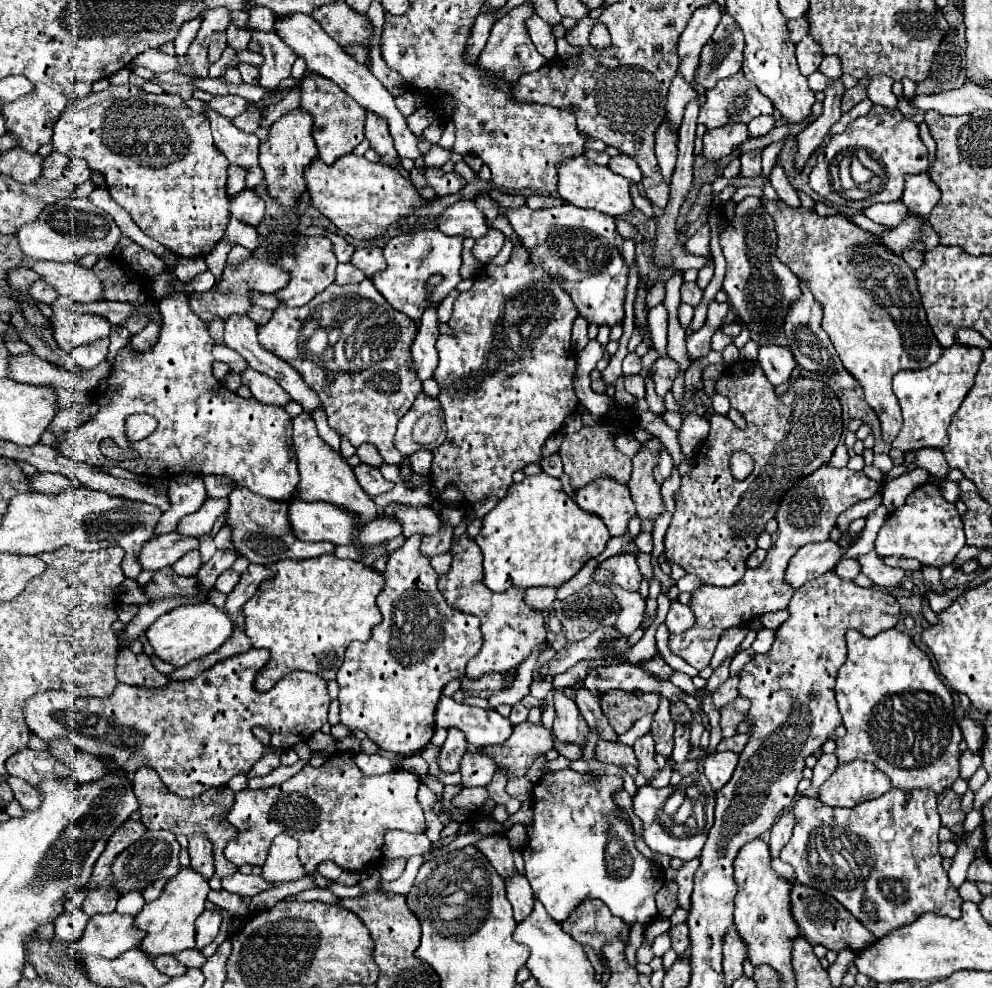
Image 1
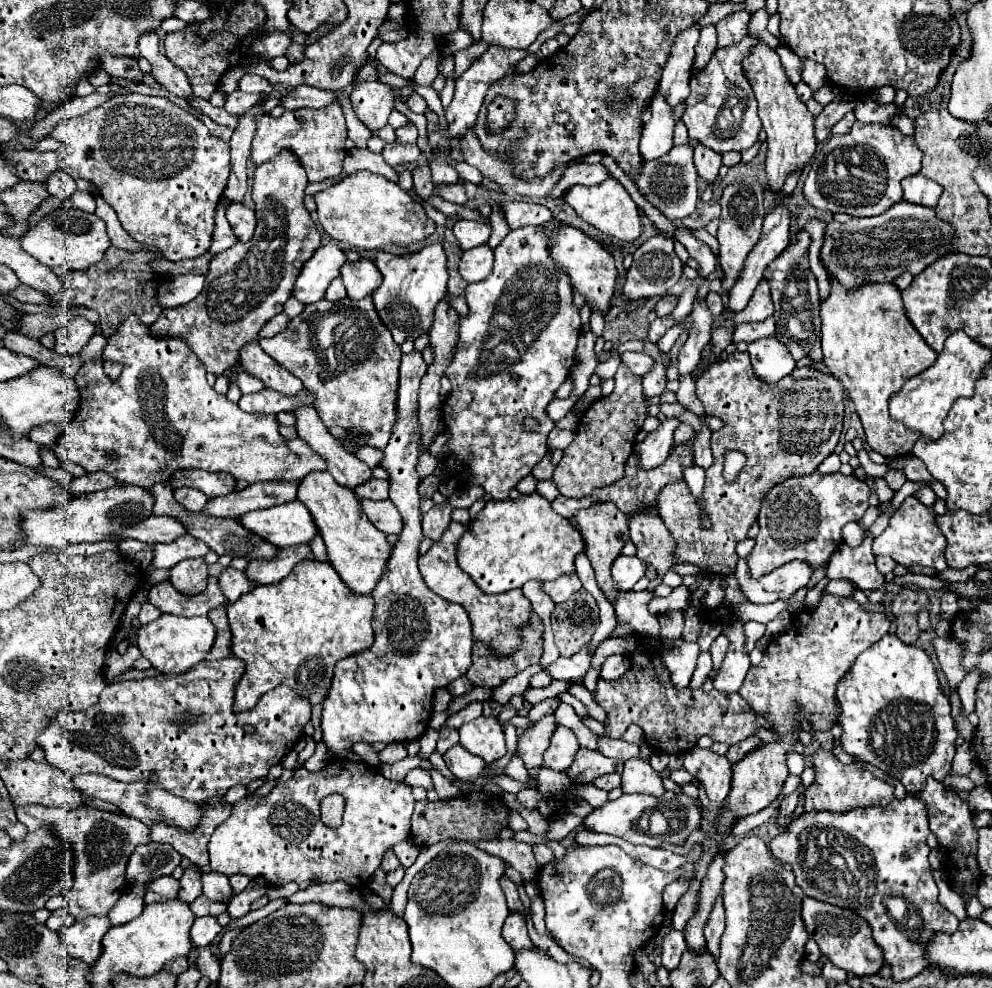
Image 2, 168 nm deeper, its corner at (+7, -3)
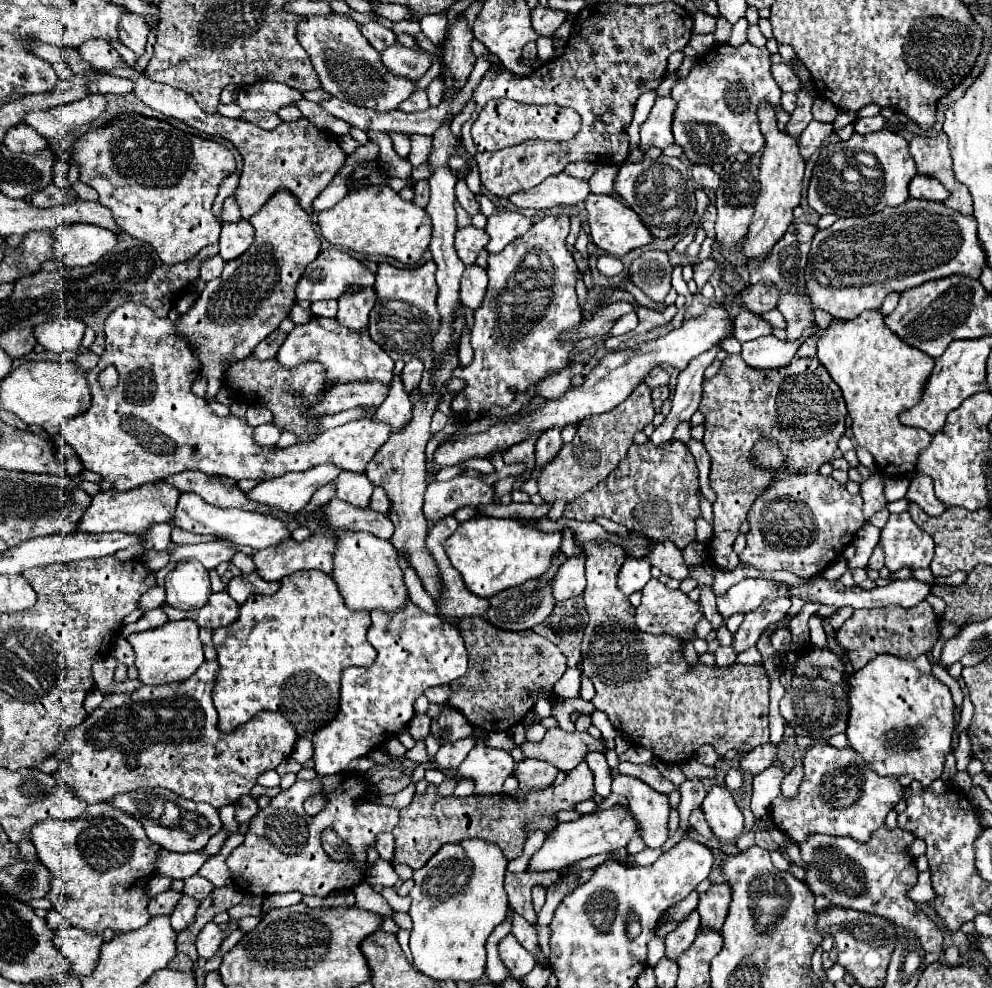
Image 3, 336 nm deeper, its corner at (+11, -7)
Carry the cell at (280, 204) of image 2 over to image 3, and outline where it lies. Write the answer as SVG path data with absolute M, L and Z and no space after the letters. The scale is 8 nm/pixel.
M287 190L277 192L271 200L267 200L267 204L251 218L251 224L255 228L255 242L251 244L251 248L241 258L227 262L221 278L207 282L205 290L201 292L197 302L191 306L191 310L187 314L179 316L179 320L177 320L177 332L183 334L191 342L195 356L201 360L203 374L209 380L207 392L203 396L205 400L211 400L219 392L219 388L221 388L219 378L223 376L223 370L227 368L227 364L247 358L255 350L255 346L263 338L267 338L273 330L277 330L281 320L289 316L289 312L295 304L295 286L297 286L303 270L307 268L307 264L313 262L313 258L317 258L317 254L319 254L321 240L315 234L313 222L309 218L309 214L305 210L301 210L297 198Z

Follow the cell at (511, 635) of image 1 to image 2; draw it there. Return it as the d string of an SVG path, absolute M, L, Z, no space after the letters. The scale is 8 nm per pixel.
M451 522L445 534L439 542L435 542L427 554L419 558L419 570L423 574L425 584L443 600L455 602L463 606L471 618L473 626L473 640L475 642L487 642L487 646L495 646L499 654L513 654L515 646L519 646L519 630L523 626L529 626L529 618L533 614L531 602L523 596L521 590L511 590L503 594L483 594L475 582L471 582L469 574L459 570L459 562L455 558L457 544L461 534L467 532L467 526L459 522Z

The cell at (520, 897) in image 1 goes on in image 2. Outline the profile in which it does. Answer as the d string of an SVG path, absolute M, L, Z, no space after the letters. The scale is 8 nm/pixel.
M509 914L503 924L503 938L511 944L513 950L519 948L531 948L533 942L527 936L527 926L523 914Z

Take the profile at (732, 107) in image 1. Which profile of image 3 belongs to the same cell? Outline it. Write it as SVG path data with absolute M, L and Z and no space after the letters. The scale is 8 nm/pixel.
M745 42L739 48L721 44L721 46L713 46L709 54L699 56L697 64L685 78L683 76L677 78L675 86L671 88L671 98L677 102L675 120L671 124L671 130L675 136L675 144L683 148L683 156L691 164L713 166L713 164L725 162L727 158L735 156L737 152L747 152L749 156L757 154L765 144L765 138L759 130L759 118L757 118L757 108L761 102L767 102L775 108L780 130L785 129L790 114L784 111L780 105L782 92L773 78L771 64L767 48L757 48L749 42Z

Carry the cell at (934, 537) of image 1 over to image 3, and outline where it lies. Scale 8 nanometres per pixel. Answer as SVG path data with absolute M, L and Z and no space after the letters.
M907 512L891 514L887 526L881 530L881 548L885 550L885 566L895 572L901 568L929 568L933 558L933 538L923 532Z

